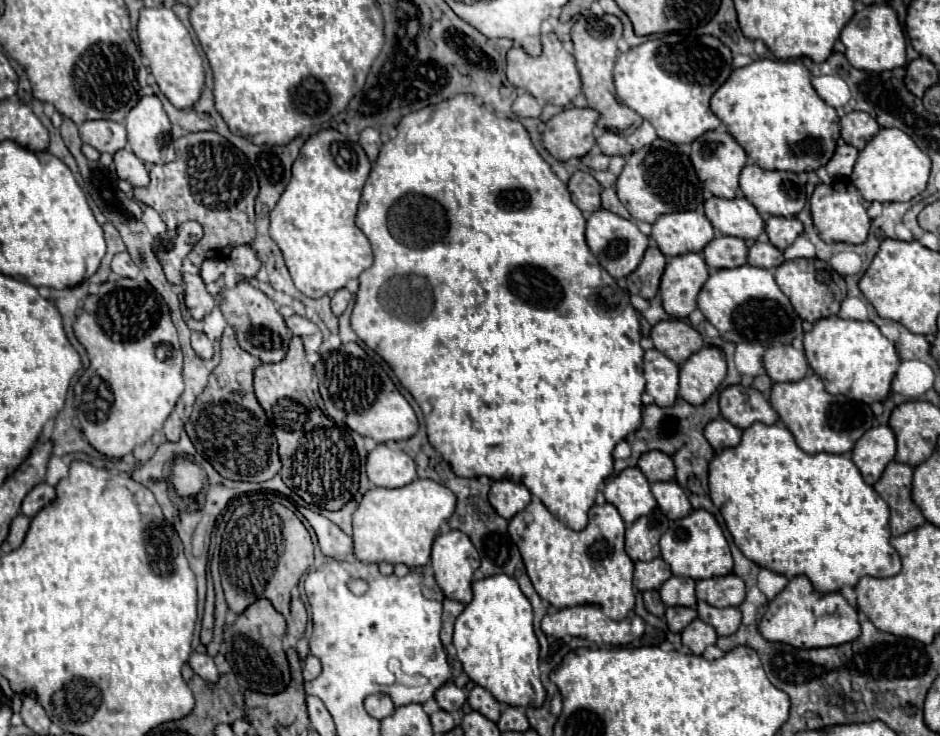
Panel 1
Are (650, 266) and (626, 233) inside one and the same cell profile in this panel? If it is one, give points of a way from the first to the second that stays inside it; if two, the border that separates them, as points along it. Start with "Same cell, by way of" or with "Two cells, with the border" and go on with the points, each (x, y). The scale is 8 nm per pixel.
Two cells, with the border (624, 280), (633, 271), (637, 270), (639, 263), (643, 260), (645, 251), (652, 242)

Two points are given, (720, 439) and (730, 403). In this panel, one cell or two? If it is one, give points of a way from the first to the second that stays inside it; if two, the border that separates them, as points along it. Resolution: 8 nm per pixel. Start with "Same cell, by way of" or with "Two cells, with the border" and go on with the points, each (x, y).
Two cells, with the border (721, 416), (727, 419), (727, 421), (730, 421), (733, 425), (735, 425), (735, 427), (738, 427), (739, 429), (743, 430)

